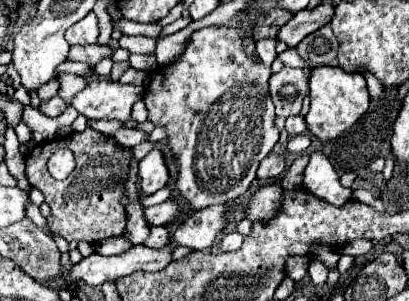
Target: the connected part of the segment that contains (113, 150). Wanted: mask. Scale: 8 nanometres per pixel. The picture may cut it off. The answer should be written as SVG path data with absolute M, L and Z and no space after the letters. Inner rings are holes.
M87 127L81 133L71 133L71 135L63 137L63 139L49 141L45 145L35 145L33 151L25 157L27 179L29 179L31 187L39 189L45 195L45 203L51 207L51 215L47 217L51 231L61 235L61 237L65 237L67 241L75 239L75 241L87 241L87 243L97 243L97 241L107 239L107 237L121 237L125 233L127 217L125 217L125 207L121 205L121 197L125 193L123 183L125 183L125 177L129 175L131 163L133 163L133 149L131 147L119 147L119 143L115 143L115 137L103 135L103 133L95 131L93 127ZM57 147L71 149L73 155L75 155L75 161L77 161L75 171L63 181L53 179L49 169L47 169L47 161L49 161L49 157L53 155L53 151Z

